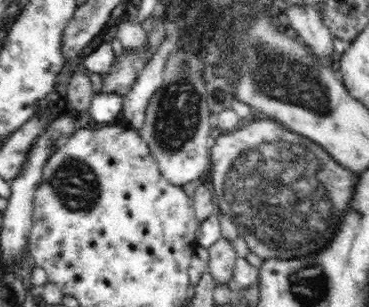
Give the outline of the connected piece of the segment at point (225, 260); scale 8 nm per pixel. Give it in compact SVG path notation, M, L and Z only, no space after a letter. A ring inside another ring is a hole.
M223 237L213 242L208 249L210 255L208 271L215 279L215 286L228 284L232 279L237 259L236 250L233 249L231 242Z

